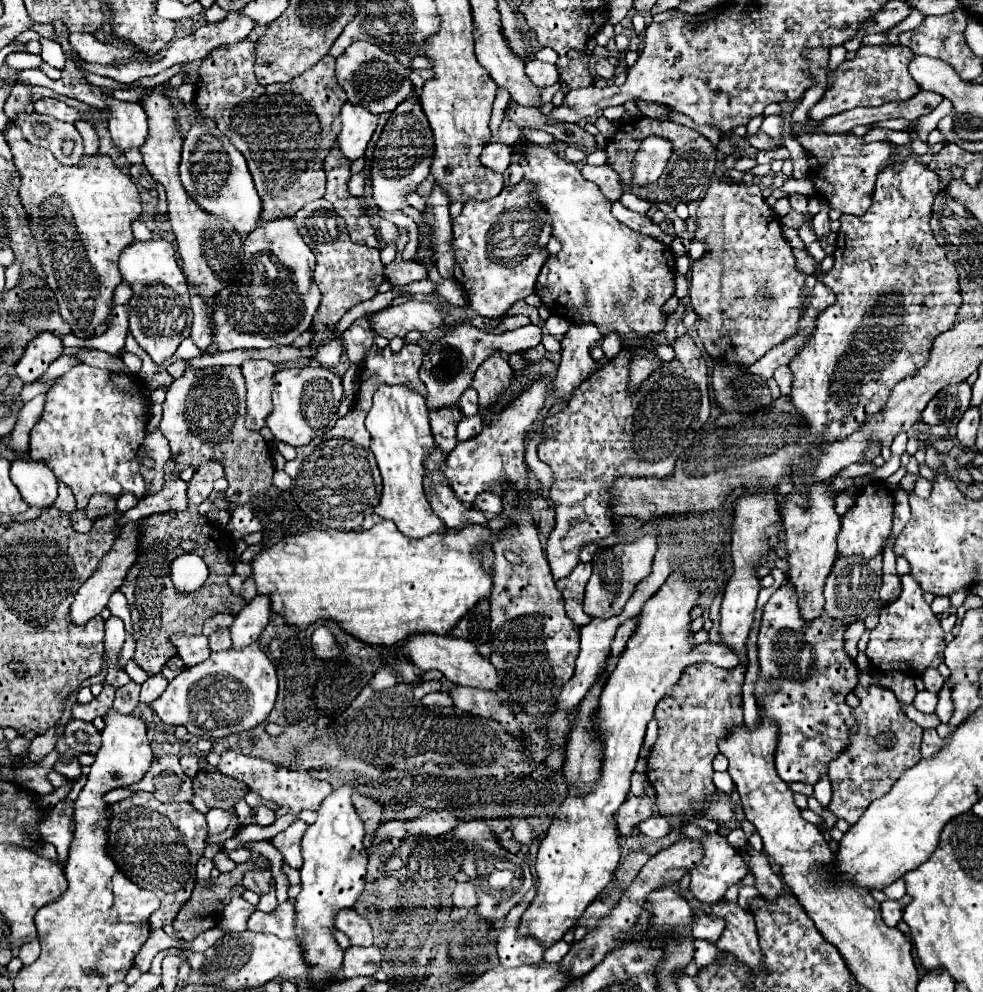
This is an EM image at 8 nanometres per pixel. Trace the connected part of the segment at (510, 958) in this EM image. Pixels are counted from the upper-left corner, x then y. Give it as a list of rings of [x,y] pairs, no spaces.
[[[534,891],[526,893],[526,897],[510,909],[510,913],[504,919],[502,929],[498,931],[498,957],[504,967],[518,967],[518,965],[530,965],[538,963],[542,959],[542,945],[532,935],[518,935],[522,913],[528,909],[528,905],[534,899]]]

